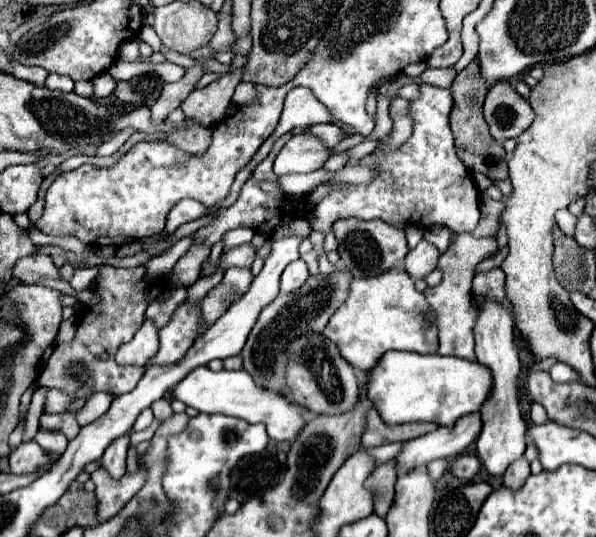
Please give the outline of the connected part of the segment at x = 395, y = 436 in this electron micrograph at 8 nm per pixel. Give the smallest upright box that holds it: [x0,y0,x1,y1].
[362,408,436,448]

